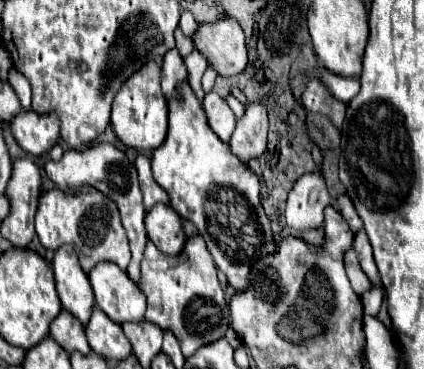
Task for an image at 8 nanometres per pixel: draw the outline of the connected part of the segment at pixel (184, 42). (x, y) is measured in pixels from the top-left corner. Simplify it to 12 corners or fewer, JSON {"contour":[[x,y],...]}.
{"contour":[[176,29],[176,49],[182,57],[194,49],[192,39]]}

